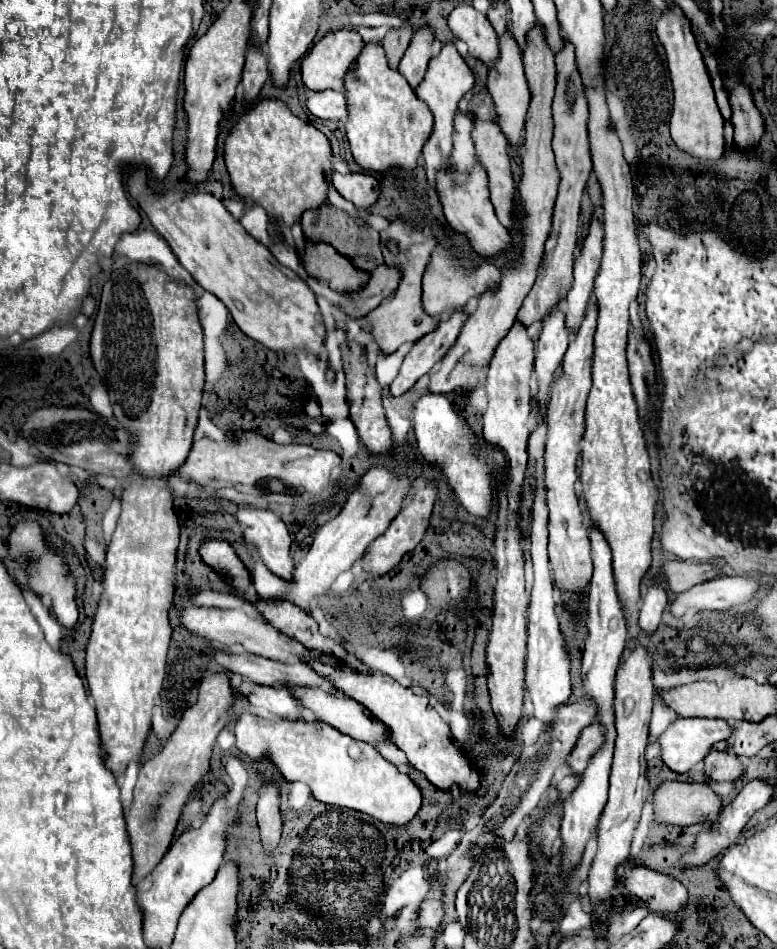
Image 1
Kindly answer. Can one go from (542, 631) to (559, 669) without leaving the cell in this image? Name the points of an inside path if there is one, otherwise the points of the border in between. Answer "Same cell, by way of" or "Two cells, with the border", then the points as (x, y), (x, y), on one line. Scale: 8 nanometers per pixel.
Same cell, by way of (543, 655)

